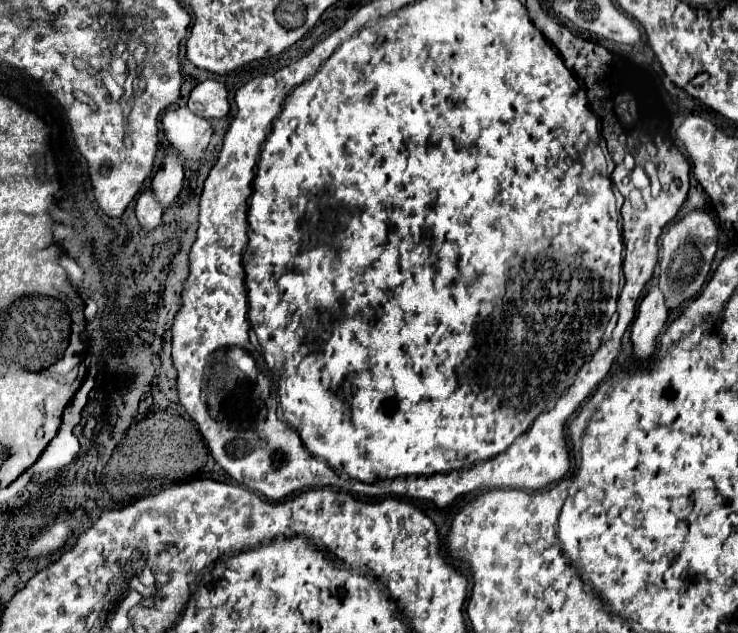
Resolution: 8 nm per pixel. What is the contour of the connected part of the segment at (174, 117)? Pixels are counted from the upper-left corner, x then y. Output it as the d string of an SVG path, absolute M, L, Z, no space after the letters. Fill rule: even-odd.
M186 105L168 109L162 119L166 139L182 155L198 159L208 147L212 125L208 119L194 115Z

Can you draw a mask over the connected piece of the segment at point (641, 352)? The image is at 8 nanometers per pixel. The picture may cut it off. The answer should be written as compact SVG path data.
M652 285L648 295L642 299L638 307L636 321L632 325L632 343L634 343L634 355L640 359L646 359L654 351L654 343L658 333L662 331L664 323L668 319L668 307L666 299L658 285Z

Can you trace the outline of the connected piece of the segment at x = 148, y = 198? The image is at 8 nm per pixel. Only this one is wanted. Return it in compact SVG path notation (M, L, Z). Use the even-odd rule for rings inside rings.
M150 189L142 191L136 201L136 217L142 229L152 231L154 227L158 227L162 221L162 213L164 213L164 207L160 205L160 201L156 201L156 195Z

